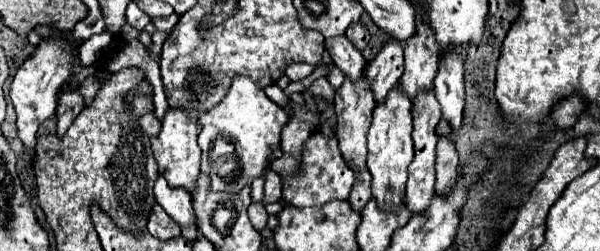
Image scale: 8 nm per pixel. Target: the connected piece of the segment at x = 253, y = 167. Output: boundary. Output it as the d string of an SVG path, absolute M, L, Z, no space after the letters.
M234 78L226 98L200 116L200 134L198 144L202 148L200 170L210 178L210 186L216 192L232 192L238 188L250 186L254 178L264 178L272 148L282 142L282 128L288 124L284 110L274 104L262 88L258 88L250 78Z

